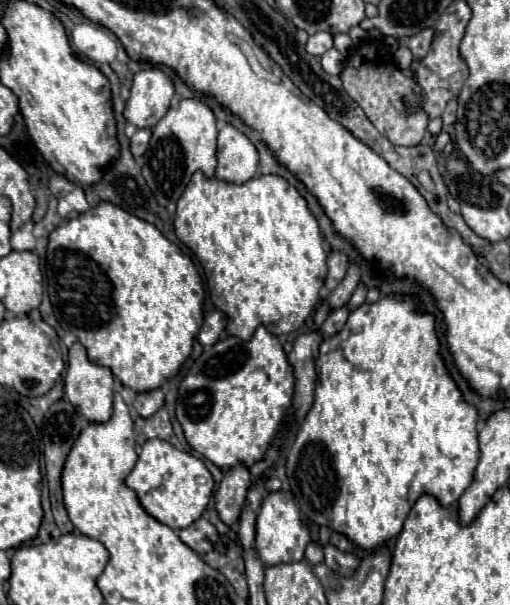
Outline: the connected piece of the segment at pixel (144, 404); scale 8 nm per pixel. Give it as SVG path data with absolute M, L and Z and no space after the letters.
M154 389L154 391L148 391L148 393L136 395L134 411L136 411L140 417L148 419L148 417L152 417L162 405L164 405L164 393L162 393L162 389Z

